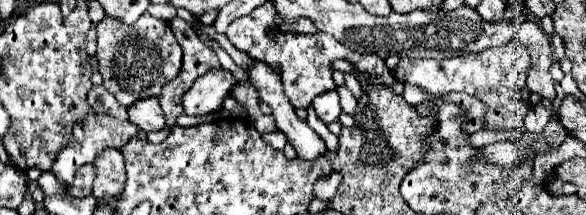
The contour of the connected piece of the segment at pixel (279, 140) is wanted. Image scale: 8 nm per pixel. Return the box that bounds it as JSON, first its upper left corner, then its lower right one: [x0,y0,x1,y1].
[262,132,286,150]

